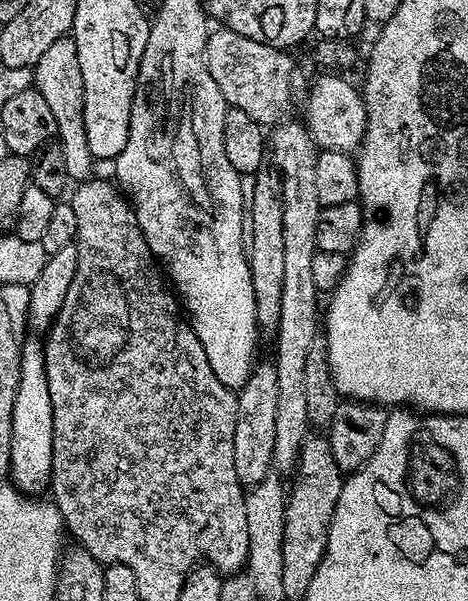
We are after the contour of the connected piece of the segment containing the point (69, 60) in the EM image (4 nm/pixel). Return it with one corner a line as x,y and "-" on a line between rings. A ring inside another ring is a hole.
72,37
55,40
55,44
51,44
51,48
43,52
43,56
39,56
32,72
33,86
39,96
47,100
51,107
51,116
55,116
56,141
63,152
63,164
67,164
70,179
88,179
94,173
95,159
87,144
87,128
83,124
83,71
79,69
79,56

